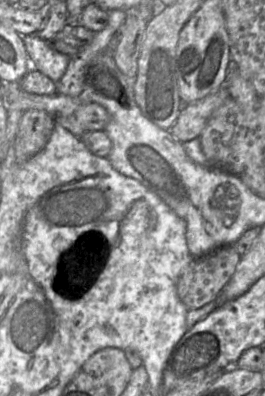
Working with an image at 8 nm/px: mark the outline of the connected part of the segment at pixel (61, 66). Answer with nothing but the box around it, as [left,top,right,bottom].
[22,34,70,83]

